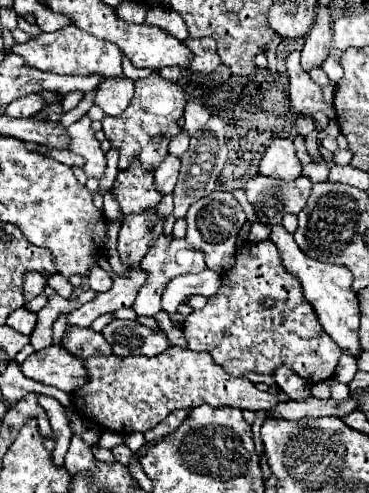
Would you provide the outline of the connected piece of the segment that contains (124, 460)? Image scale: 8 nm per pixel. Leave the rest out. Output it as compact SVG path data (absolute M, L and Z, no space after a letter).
M121 444L121 446L115 446L111 452L113 452L115 460L117 460L117 462L121 462L123 466L129 466L129 462L135 458L135 452L131 452L131 450L129 450L125 444Z

